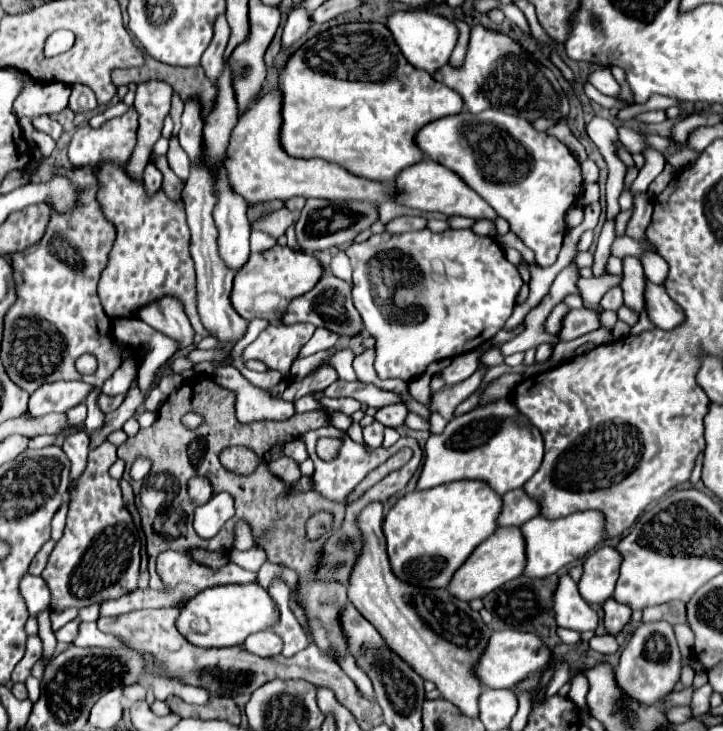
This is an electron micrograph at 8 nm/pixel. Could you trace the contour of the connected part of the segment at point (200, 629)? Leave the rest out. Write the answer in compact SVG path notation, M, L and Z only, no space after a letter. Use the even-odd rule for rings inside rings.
M225 584L201 590L193 596L177 618L179 632L193 644L203 648L223 648L223 646L241 646L249 634L275 628L279 622L279 606L271 594L253 584Z

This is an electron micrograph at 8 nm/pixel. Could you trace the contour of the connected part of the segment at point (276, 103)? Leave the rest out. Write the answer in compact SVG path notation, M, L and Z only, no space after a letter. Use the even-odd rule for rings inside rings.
M271 88L249 112L245 112L237 126L233 128L225 168L229 172L229 180L233 190L241 194L247 202L263 202L263 200L289 200L293 196L303 198L325 198L325 200L365 200L371 204L393 202L399 196L393 184L383 184L375 180L367 180L351 174L339 164L311 158L301 160L293 158L281 146L281 108L283 108L281 90Z

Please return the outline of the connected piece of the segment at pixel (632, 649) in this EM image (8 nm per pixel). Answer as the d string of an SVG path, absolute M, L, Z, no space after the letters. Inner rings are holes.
M665 622L641 624L633 632L629 644L625 646L615 676L623 692L627 692L627 696L641 700L643 704L647 704L647 698L667 696L681 678L681 652L673 634L673 626Z

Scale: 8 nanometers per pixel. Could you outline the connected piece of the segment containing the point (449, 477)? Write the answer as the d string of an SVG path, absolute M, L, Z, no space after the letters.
M497 398L483 406L473 408L467 414L455 416L443 430L441 436L431 436L425 446L425 464L421 470L421 478L417 482L419 490L427 490L439 484L447 484L453 480L485 480L499 494L505 494L513 488L525 486L525 482L539 470L543 462L543 438L533 424L515 408L509 398Z

